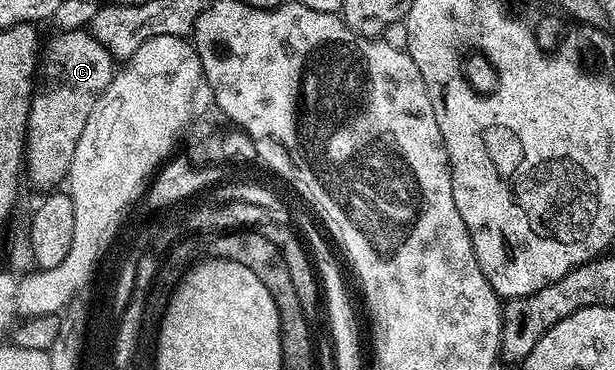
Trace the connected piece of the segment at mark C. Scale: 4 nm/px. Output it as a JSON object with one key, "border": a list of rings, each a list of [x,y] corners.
{"border":[[[72,28],[55,33],[40,48],[26,127],[24,172],[36,187],[46,188],[42,190],[57,189],[61,185],[58,183],[67,179],[84,122],[88,122],[98,95],[110,85],[116,71],[116,61],[110,51],[88,30]]]}

